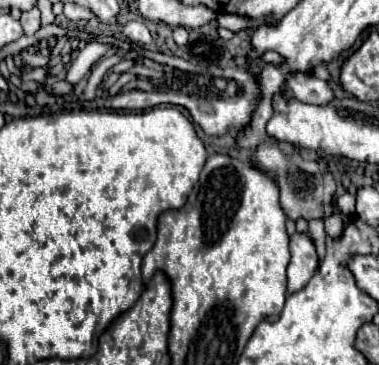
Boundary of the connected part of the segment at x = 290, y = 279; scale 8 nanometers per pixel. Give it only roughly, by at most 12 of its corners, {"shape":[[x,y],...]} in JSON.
{"shape":[[295,233],[289,251],[287,293],[303,289],[319,259],[311,237]]}

